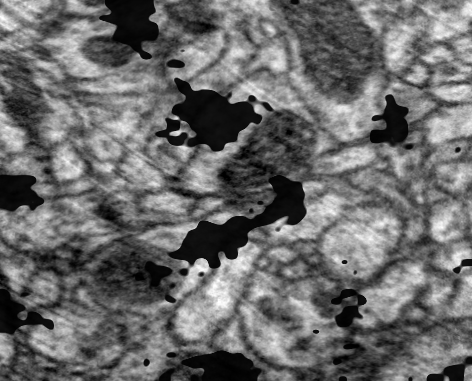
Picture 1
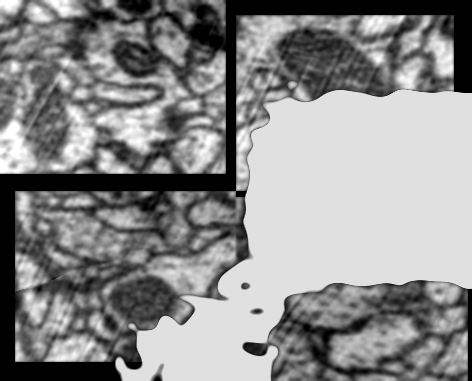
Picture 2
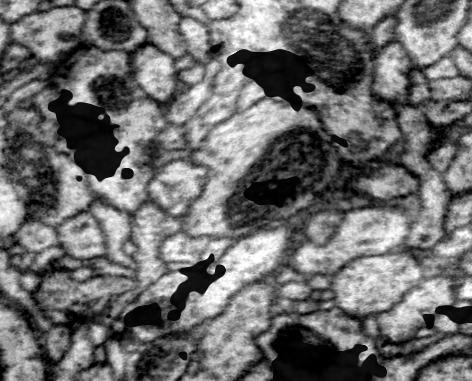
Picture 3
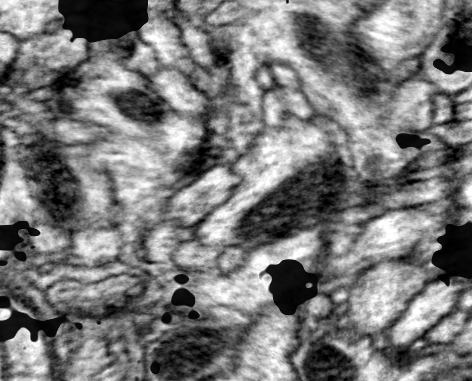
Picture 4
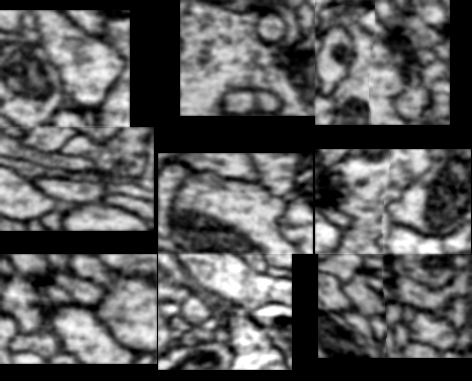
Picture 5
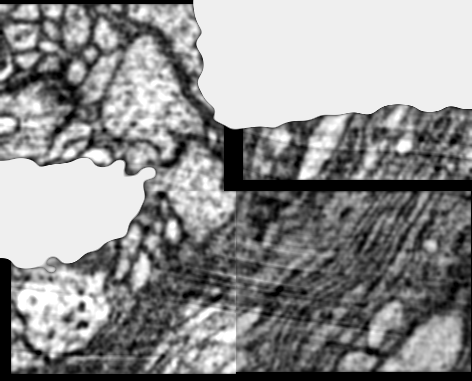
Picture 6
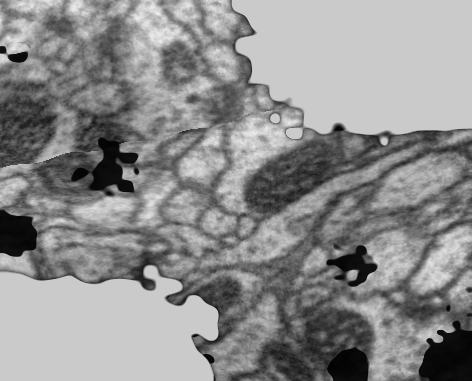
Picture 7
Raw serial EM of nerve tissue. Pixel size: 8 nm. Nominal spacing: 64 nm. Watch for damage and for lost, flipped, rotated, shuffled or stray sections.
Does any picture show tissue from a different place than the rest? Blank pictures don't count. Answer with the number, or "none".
6

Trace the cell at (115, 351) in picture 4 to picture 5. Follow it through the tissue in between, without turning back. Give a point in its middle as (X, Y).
(401, 331)

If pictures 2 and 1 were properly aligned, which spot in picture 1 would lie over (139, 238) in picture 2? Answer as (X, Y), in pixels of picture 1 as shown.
(86, 229)

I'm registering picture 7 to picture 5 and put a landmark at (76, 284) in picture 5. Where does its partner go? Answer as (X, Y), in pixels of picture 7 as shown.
(451, 212)

